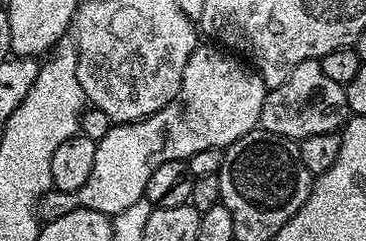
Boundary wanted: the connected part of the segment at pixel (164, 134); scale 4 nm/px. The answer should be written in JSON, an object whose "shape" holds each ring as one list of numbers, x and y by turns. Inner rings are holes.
{"shape":[[211,44,198,45,187,60,180,90,172,102,149,118,113,124,99,141,91,180,76,195,81,205,110,216,123,212,144,198,147,180,159,164,167,160,185,162,203,148,221,150,258,129,268,91,257,72,236,55]]}

